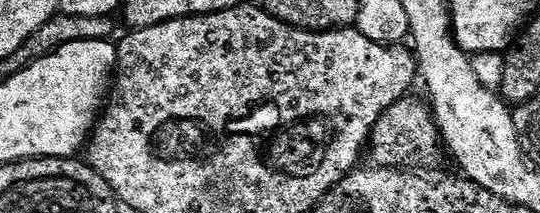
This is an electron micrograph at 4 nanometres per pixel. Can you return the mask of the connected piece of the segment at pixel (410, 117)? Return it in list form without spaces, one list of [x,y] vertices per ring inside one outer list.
[[[407,97],[393,103],[376,121],[370,135],[368,155],[380,167],[401,167],[403,169],[434,169],[439,166],[438,158],[444,155],[440,146],[440,132],[431,108],[415,97]]]

